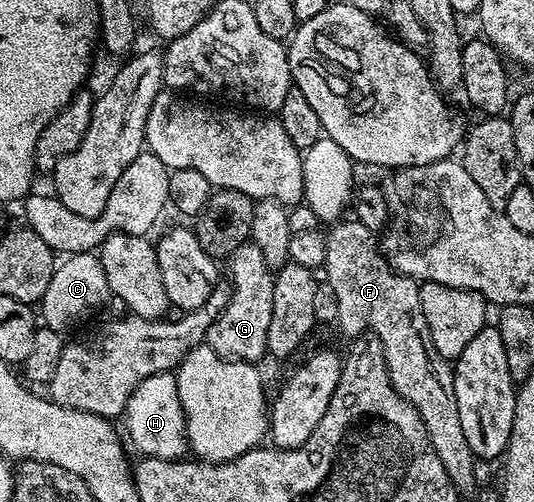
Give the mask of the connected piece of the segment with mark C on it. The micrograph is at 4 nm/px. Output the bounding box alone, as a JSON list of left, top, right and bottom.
[39,252,111,333]

